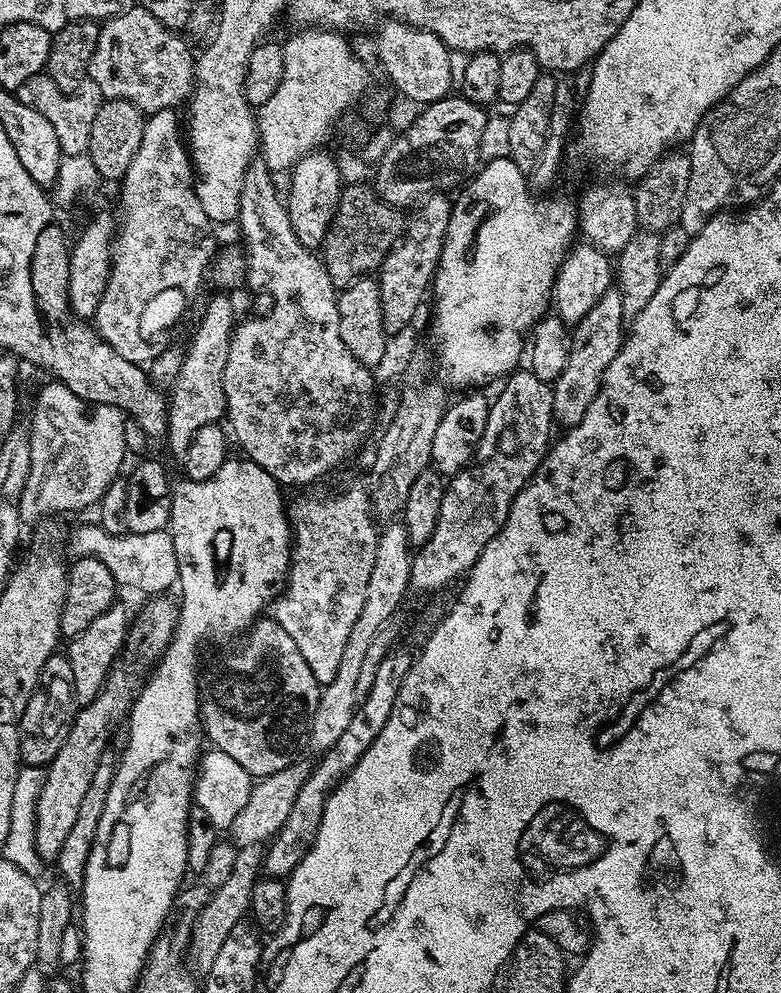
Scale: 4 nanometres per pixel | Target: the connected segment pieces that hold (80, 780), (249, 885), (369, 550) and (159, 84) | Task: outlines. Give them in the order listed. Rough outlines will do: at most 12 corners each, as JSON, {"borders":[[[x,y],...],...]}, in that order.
{"borders":[[[178,604],[135,613],[98,698],[47,765],[36,852],[54,862],[116,724],[176,633]],[[239,849],[192,927],[186,963],[206,974],[249,915],[265,849]],[[363,483],[291,501],[274,619],[321,686],[374,566]],[[142,7],[100,24],[88,80],[145,114],[191,97],[194,52]]]}

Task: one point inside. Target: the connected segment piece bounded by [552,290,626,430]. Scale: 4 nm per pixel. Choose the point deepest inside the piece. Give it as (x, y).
(596, 340)

